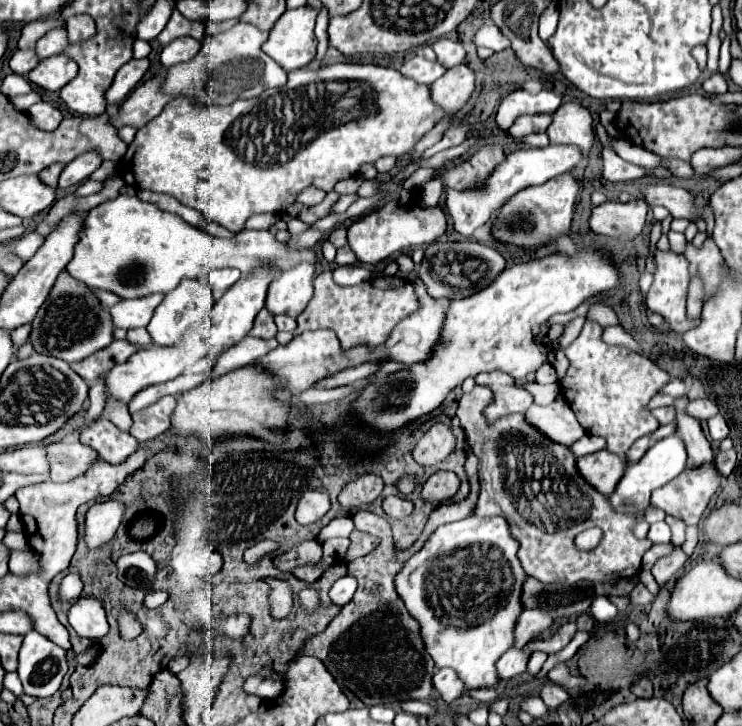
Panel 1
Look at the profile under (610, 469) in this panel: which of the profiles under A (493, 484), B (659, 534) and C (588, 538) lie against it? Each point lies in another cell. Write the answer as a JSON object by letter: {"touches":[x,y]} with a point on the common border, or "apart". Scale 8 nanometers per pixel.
{"A":{"touches":[586,480]},"B":"apart","C":"apart"}

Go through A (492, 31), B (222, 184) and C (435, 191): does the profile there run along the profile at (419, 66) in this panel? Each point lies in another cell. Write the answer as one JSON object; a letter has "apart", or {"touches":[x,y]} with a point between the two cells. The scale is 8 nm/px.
{"A":"apart","B":{"touches":[411,78]},"C":"apart"}

